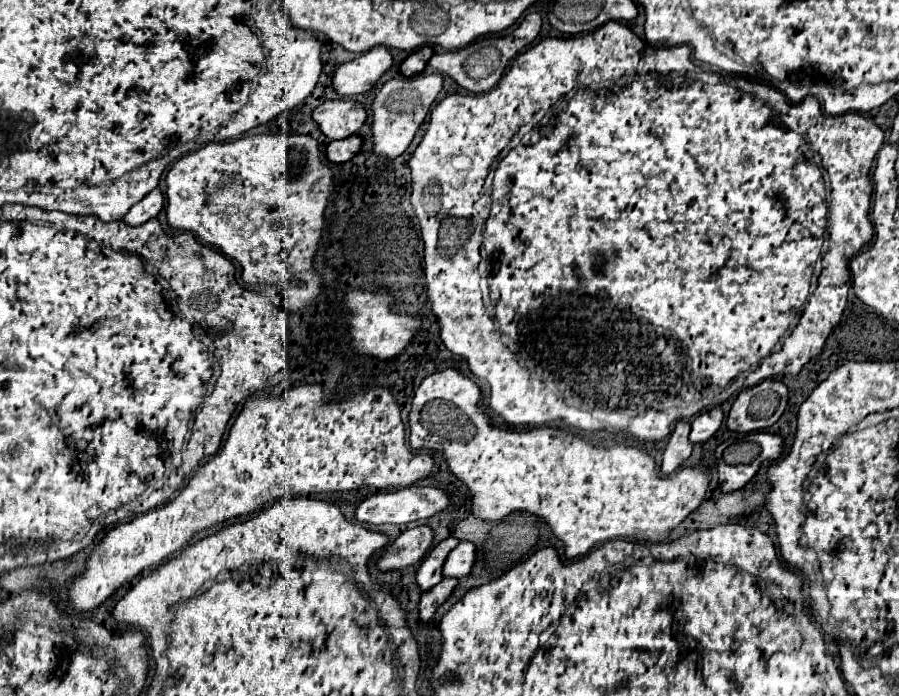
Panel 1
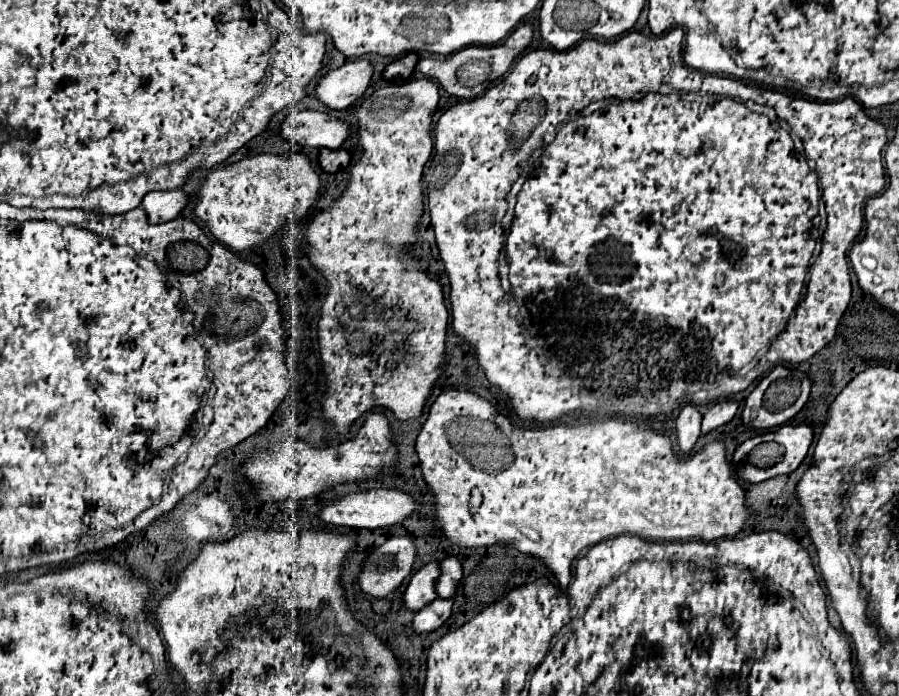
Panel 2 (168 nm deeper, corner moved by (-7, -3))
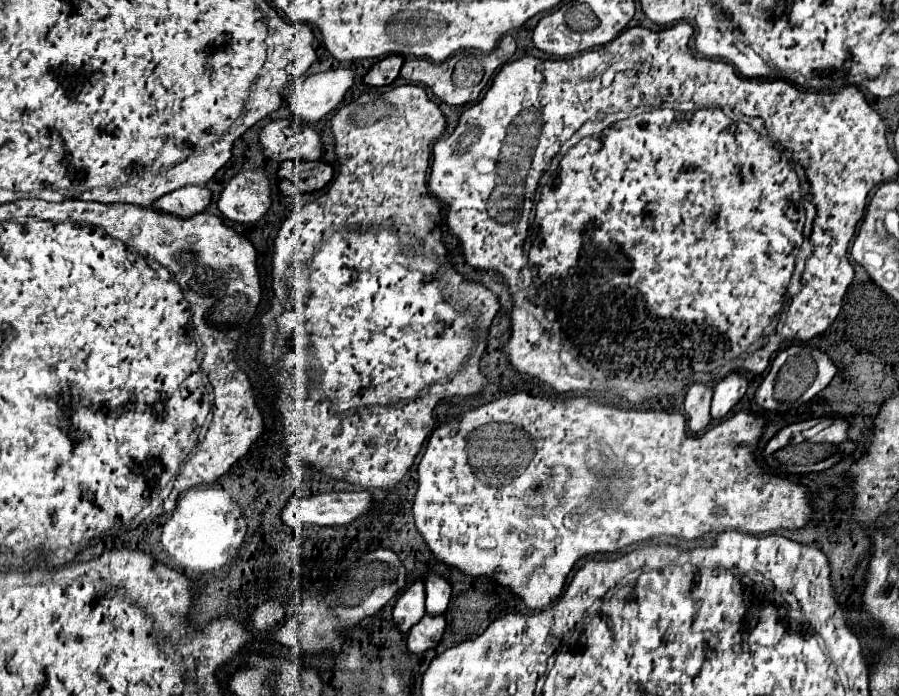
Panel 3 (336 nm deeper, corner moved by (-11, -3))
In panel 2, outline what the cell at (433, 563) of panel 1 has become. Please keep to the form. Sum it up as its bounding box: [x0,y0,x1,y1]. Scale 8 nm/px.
[404,563,438,611]

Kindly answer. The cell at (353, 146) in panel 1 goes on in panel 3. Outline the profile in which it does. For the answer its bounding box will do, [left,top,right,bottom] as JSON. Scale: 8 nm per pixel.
[280,161,334,195]

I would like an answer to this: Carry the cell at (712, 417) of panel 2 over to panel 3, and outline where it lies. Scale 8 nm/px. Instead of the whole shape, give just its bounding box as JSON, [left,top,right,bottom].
[710,373,748,419]

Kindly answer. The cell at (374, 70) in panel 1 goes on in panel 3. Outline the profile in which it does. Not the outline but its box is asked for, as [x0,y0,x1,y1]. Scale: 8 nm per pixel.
[288,69,354,121]

